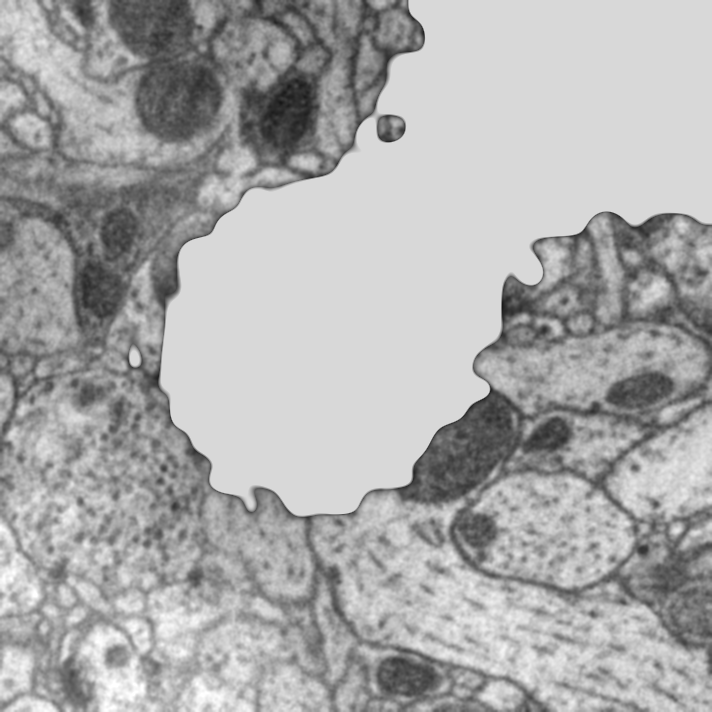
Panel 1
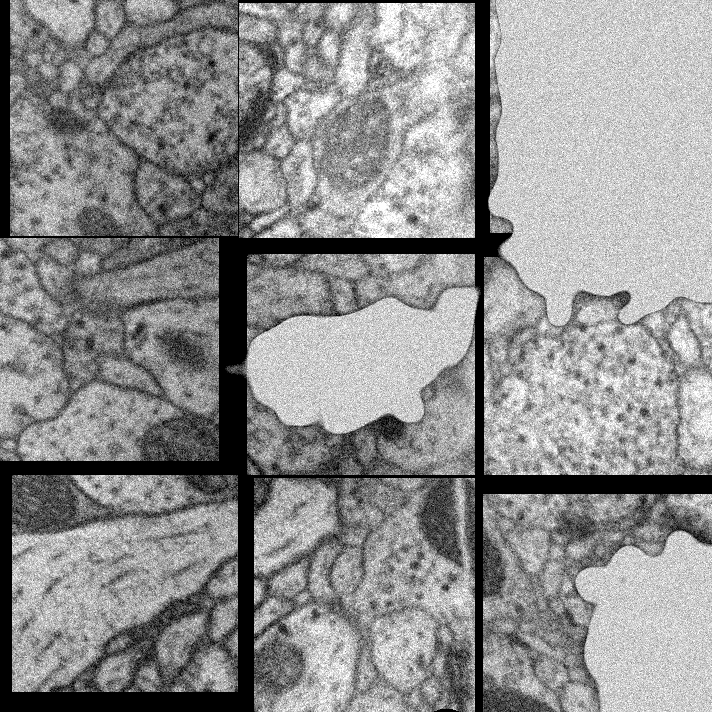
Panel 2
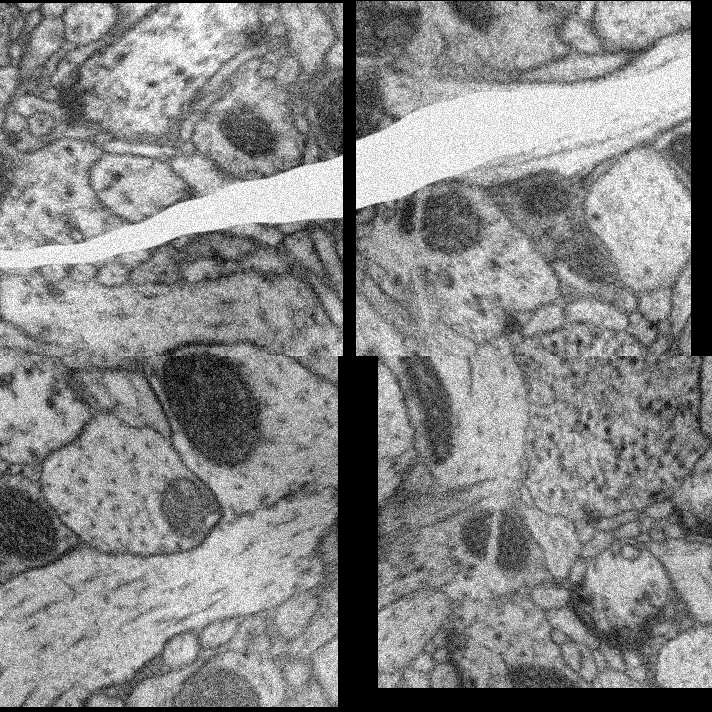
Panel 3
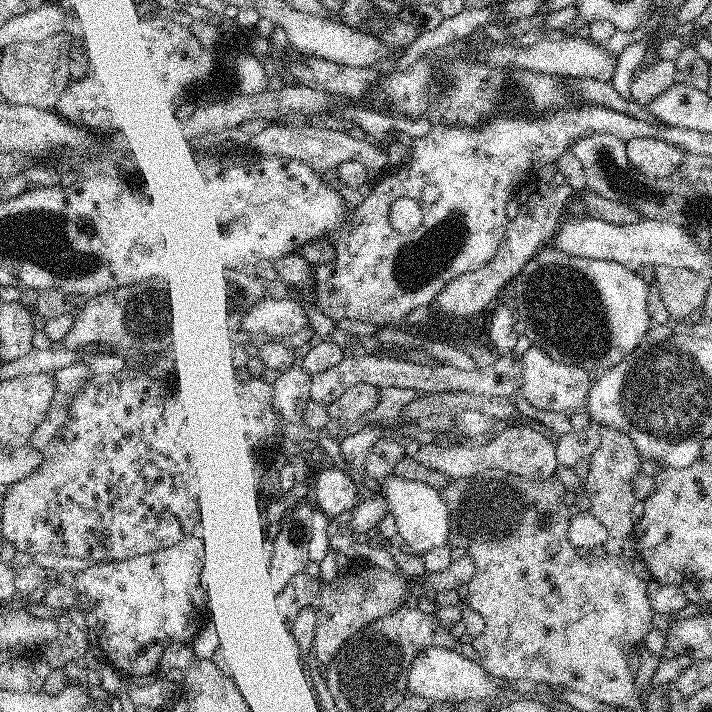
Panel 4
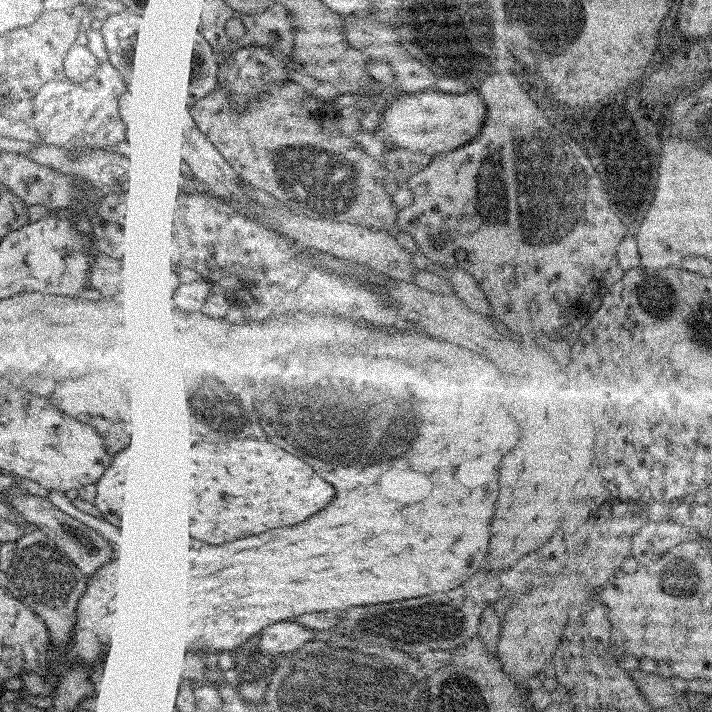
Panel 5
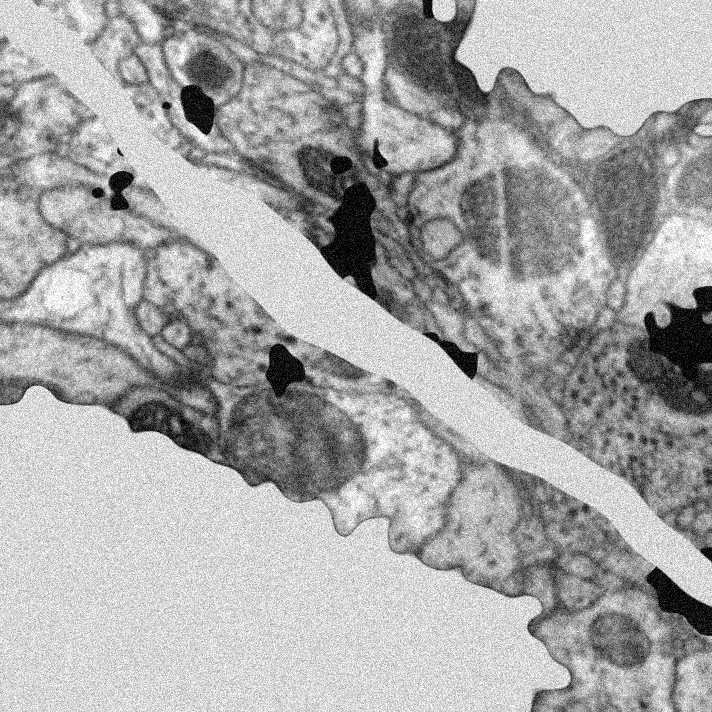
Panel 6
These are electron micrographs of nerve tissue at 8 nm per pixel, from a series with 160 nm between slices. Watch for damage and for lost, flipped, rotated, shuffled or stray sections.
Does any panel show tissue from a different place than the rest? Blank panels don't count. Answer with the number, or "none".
4

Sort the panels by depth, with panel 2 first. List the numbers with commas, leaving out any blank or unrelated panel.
2, 3, 1, 5, 6

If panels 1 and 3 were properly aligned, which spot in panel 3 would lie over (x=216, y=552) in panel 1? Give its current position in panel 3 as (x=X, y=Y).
(x=513, y=476)

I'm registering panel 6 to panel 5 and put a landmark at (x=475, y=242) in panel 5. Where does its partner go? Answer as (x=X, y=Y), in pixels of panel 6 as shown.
(x=465, y=260)

